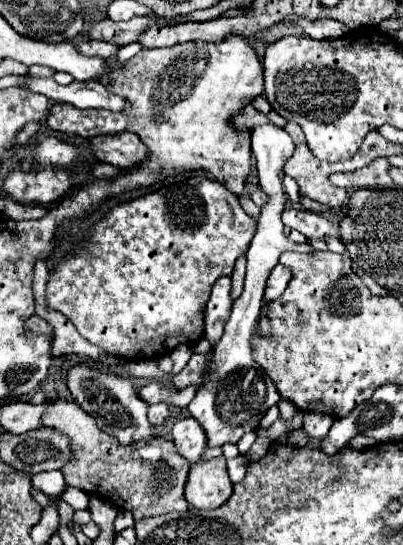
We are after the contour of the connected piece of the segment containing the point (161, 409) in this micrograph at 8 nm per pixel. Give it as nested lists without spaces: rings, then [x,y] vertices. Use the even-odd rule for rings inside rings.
[[[156,403],[148,407],[148,419],[152,425],[162,425],[170,417],[170,407],[168,403]]]

